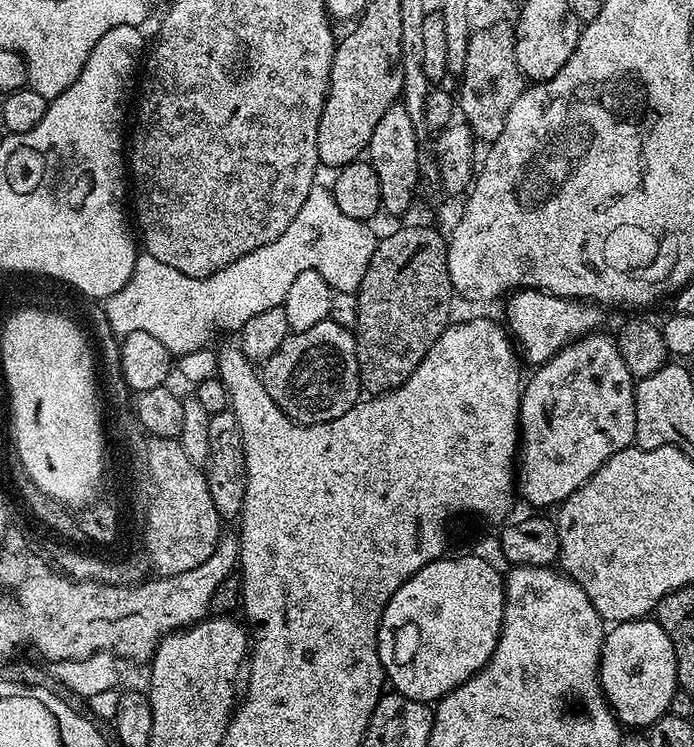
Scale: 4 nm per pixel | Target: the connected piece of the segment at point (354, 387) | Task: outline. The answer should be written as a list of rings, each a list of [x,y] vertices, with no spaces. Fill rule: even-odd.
[[[330,319],[310,326],[310,330],[292,332],[271,358],[263,361],[262,379],[266,394],[297,424],[342,418],[362,396],[355,335]]]

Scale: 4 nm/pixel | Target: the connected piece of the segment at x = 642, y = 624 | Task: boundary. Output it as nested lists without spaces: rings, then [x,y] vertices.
[[[654,618],[622,620],[607,629],[600,651],[600,689],[608,700],[621,725],[632,730],[648,730],[663,716],[669,715],[671,699],[678,689],[676,679],[676,651],[662,626]]]

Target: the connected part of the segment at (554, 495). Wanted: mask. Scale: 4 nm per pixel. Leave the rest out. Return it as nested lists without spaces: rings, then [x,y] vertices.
[[[589,334],[586,336],[580,337],[578,340],[573,340],[571,344],[567,344],[562,351],[560,351],[559,354],[556,356],[551,356],[546,363],[539,365],[535,369],[536,372],[533,374],[532,377],[529,378],[527,377],[526,383],[523,385],[522,391],[520,393],[520,443],[518,445],[518,492],[520,488],[520,492],[522,495],[525,496],[526,499],[529,500],[530,503],[533,504],[534,507],[533,509],[536,510],[544,510],[540,508],[548,508],[553,504],[553,506],[559,506],[564,503],[564,500],[567,499],[567,497],[570,494],[574,494],[579,490],[580,487],[582,487],[585,482],[590,479],[594,473],[599,470],[600,467],[604,465],[604,463],[609,460],[614,454],[618,454],[623,450],[623,448],[630,448],[633,447],[634,441],[636,439],[636,384],[634,383],[634,377],[630,374],[630,370],[626,370],[626,362],[622,362],[622,354],[618,354],[618,346],[616,345],[615,339],[611,335],[609,336],[600,336],[601,334]]]

